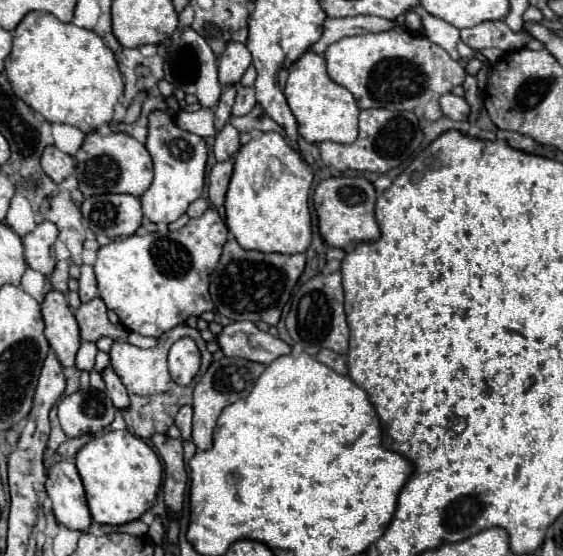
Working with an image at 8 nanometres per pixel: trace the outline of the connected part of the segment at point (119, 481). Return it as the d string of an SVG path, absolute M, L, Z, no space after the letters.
M104 431L76 453L76 467L82 477L92 519L102 525L124 525L140 519L154 503L162 465L156 453L130 431Z

